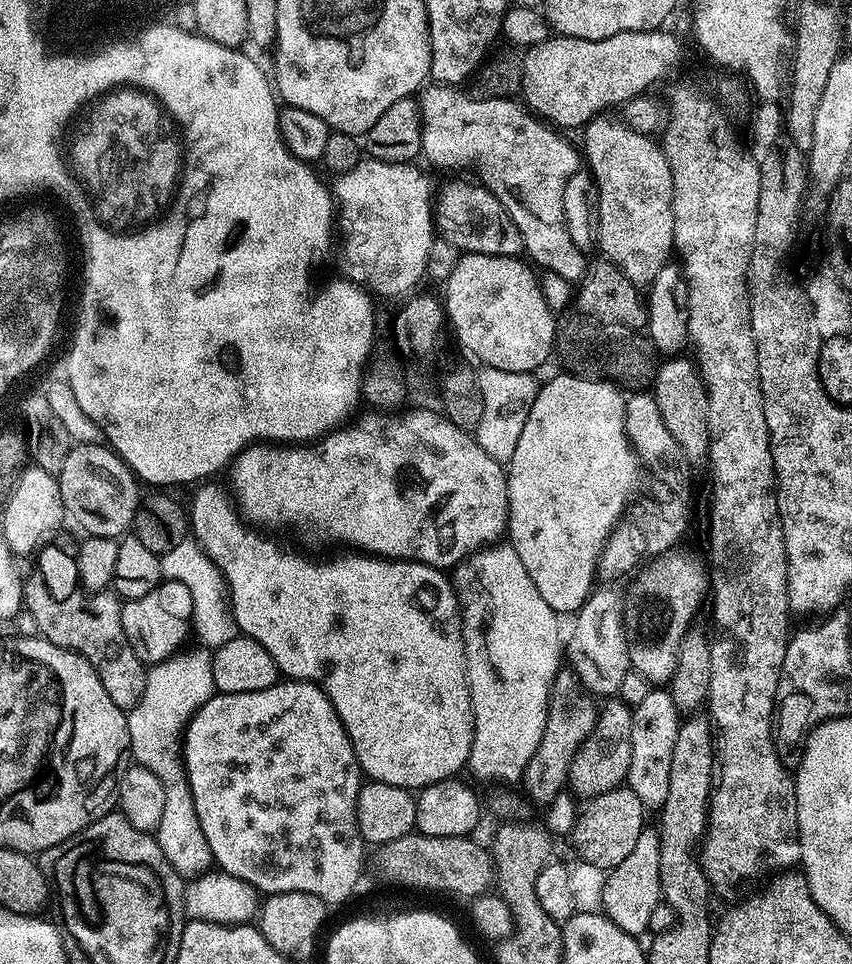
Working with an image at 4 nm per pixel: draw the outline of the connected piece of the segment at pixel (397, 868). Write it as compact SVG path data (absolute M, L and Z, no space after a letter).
M413 834L394 838L396 844L390 842L384 852L378 856L374 851L370 856L371 867L378 874L387 877L391 882L393 879L401 880L403 889L421 888L424 892L453 892L456 896L471 898L485 895L489 891L494 880L494 869L492 867L492 857L487 847L479 848L475 844L475 839L467 836L421 836Z

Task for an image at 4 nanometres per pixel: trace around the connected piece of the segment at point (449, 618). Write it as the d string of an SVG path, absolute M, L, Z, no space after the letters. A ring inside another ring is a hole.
M204 482L195 489L197 492L192 500L192 508L190 504L190 528L204 552L224 574L224 583L228 585L228 599L232 605L232 617L236 620L237 629L243 635L254 638L259 644L266 646L266 654L274 658L274 662L287 679L322 681L322 687L340 715L340 721L344 723L346 734L354 746L354 754L360 763L361 773L368 780L377 780L395 788L409 790L419 790L434 782L453 779L460 771L463 773L470 758L476 731L468 685L464 635L460 629L460 604L456 600L456 589L452 587L451 579L441 569L431 568L428 564L418 564L414 560L386 560L373 558L368 554L356 554L353 555L356 556L353 560L344 560L341 564L315 564L304 556L283 552L274 541L259 536L264 534L249 527L242 519L233 497L225 489L224 493L218 485L212 483L216 482Z

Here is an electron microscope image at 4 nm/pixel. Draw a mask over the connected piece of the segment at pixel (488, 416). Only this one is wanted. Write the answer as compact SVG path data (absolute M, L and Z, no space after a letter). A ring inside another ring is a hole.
M481 367L476 372L478 386L482 390L482 418L475 430L476 441L499 464L507 465L514 458L514 450L518 447L518 438L522 438L522 429L526 427L526 418L530 418L530 406L534 406L534 398L538 391L536 376L531 372L515 372L514 370L498 370Z

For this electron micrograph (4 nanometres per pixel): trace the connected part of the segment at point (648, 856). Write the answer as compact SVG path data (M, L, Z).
M651 832L639 836L638 843L629 857L611 869L603 884L601 909L619 929L639 937L648 930L654 908L662 901L659 837Z

